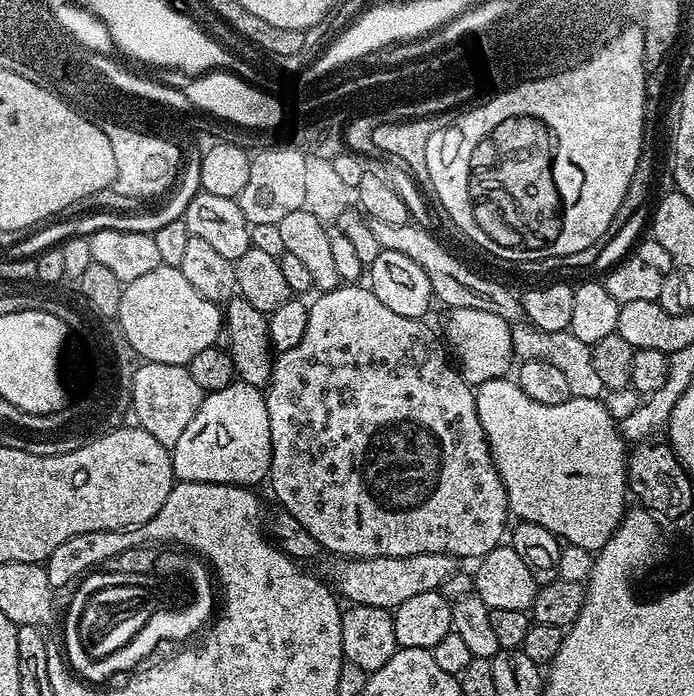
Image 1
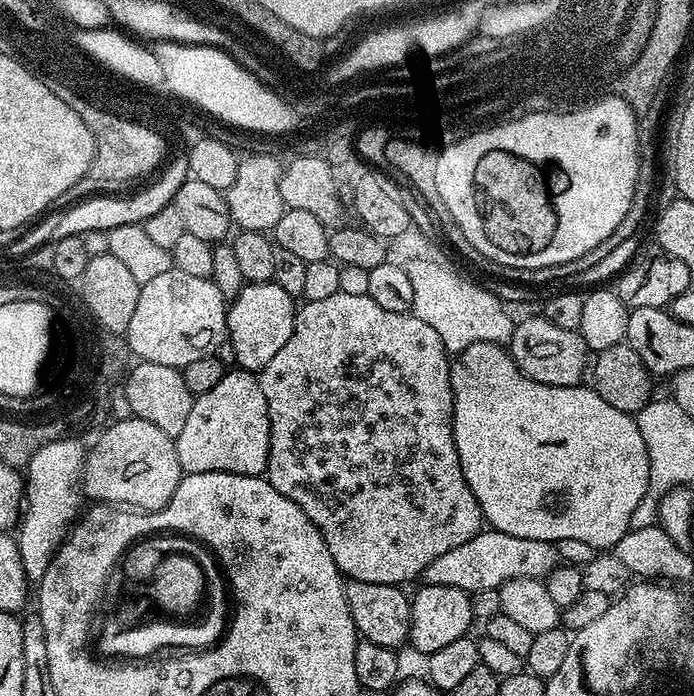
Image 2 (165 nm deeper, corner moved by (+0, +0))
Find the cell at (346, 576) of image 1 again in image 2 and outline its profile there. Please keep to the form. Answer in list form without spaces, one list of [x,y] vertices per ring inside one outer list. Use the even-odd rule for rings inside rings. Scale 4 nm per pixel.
[[[481,530],[470,542],[446,550],[442,558],[434,558],[426,566],[422,580],[424,584],[434,586],[458,586],[458,590],[469,594],[499,589],[507,580],[514,578],[534,578],[539,580],[553,572],[558,566],[555,543],[530,538],[514,538],[514,534],[502,534],[495,530]]]

